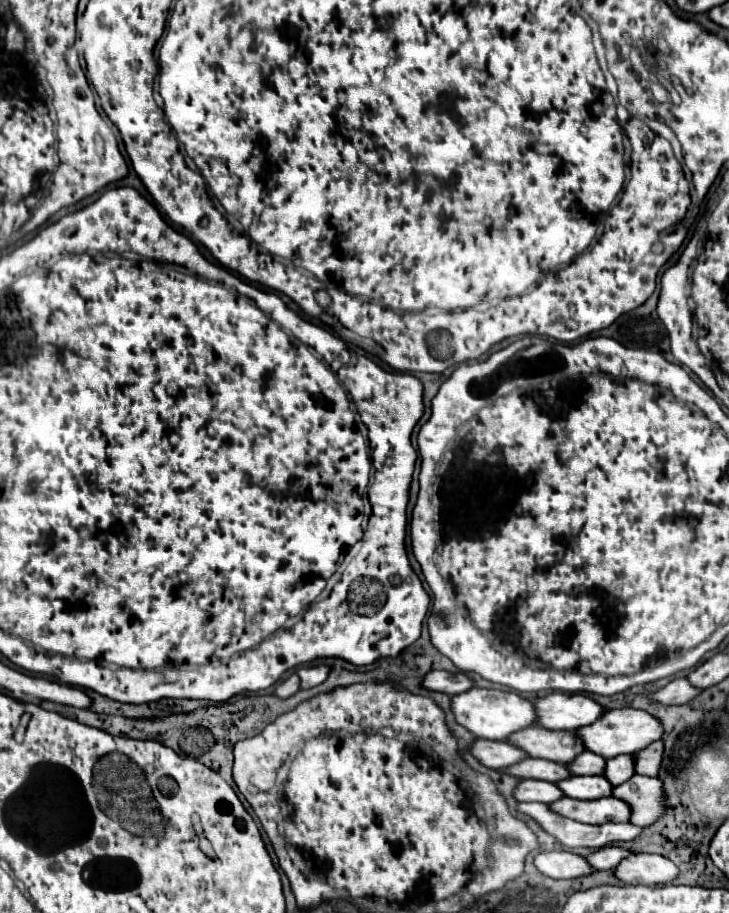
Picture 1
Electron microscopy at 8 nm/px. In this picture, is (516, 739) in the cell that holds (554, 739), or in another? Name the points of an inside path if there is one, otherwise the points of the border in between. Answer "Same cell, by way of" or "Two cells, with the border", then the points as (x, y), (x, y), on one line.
Same cell, by way of (535, 739)

